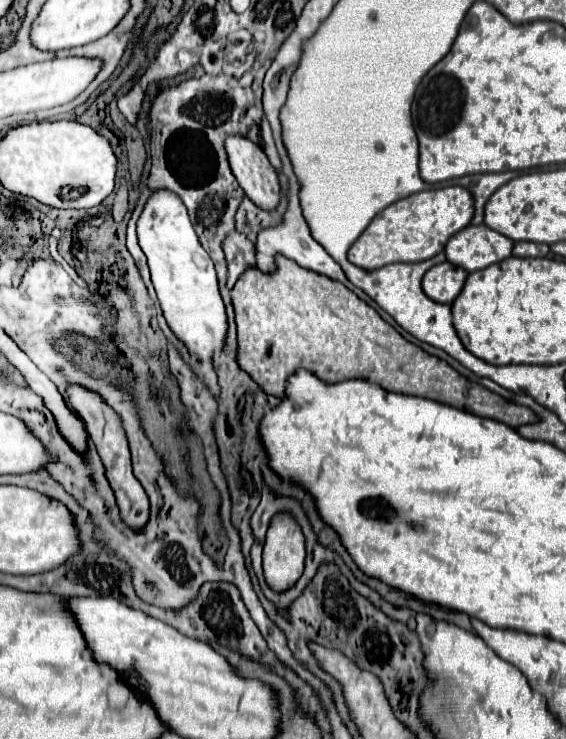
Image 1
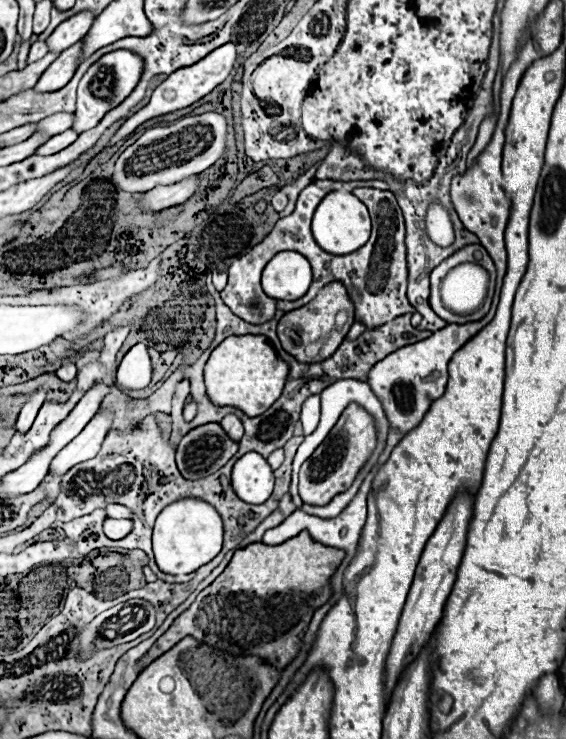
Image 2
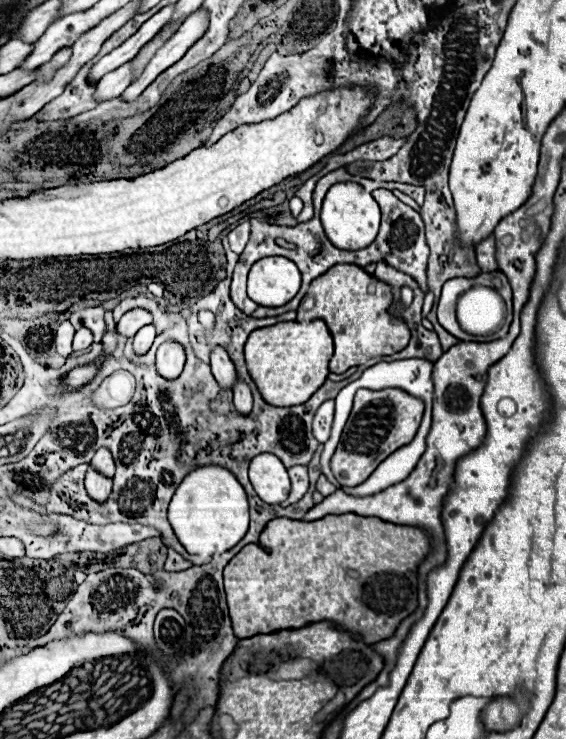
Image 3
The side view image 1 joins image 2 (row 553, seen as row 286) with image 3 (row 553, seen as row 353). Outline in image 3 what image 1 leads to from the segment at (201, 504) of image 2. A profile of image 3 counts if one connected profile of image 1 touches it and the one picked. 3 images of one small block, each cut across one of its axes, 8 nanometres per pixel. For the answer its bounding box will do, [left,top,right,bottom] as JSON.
[168,466,248,554]

